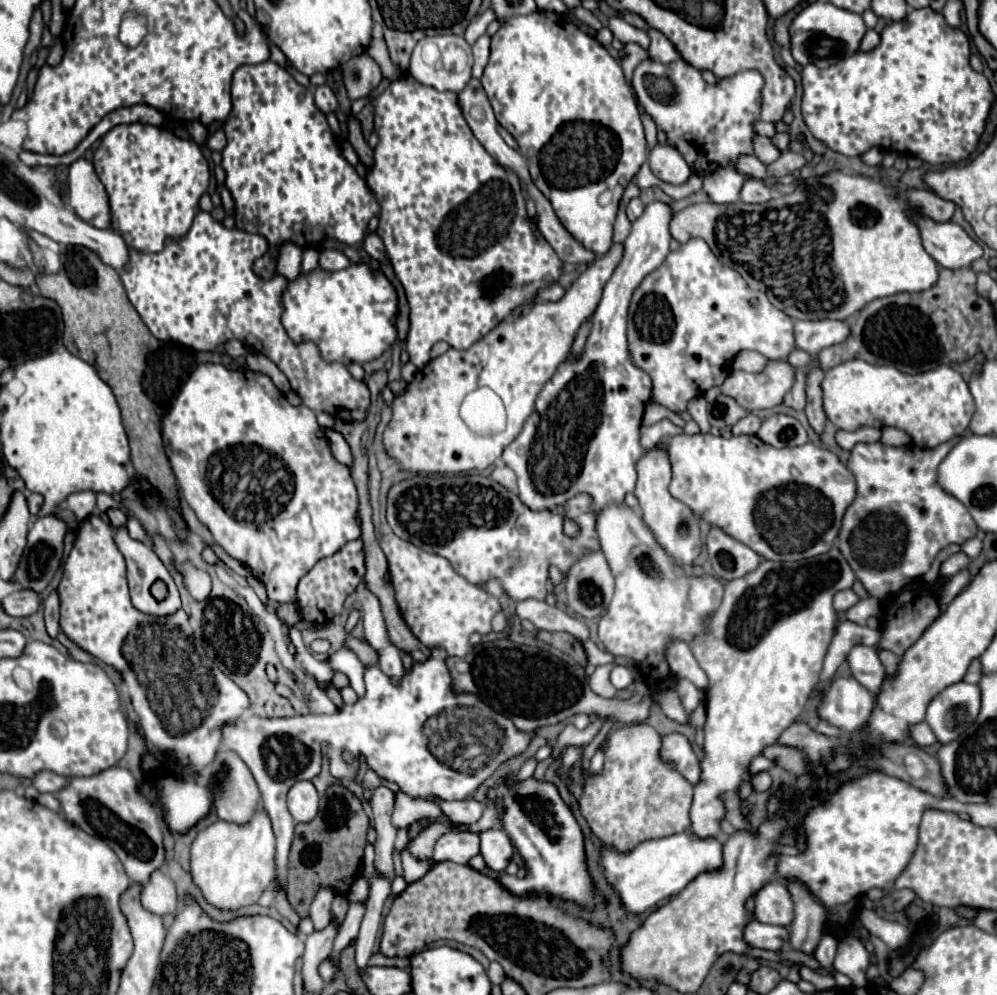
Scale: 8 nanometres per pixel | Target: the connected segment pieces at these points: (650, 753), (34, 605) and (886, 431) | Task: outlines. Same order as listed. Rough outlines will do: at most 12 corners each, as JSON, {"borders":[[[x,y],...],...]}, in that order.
{"borders":[[[646,723],[608,735],[580,811],[620,853],[692,825]],[[16,589],[2,599],[14,617],[34,615],[42,597],[32,589]],[[884,427],[880,441],[890,447],[910,445],[904,431]]]}

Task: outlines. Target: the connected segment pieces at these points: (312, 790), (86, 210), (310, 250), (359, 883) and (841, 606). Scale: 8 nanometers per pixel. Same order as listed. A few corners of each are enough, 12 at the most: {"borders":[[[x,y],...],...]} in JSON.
{"borders":[[[298,781],[288,791],[288,809],[298,823],[318,813],[312,781]],[[84,157],[70,165],[70,203],[94,227],[110,225],[104,185]],[[304,249],[301,273],[309,273],[318,266],[319,250]],[[358,877],[346,893],[348,901],[368,899],[368,881]],[[852,589],[838,591],[834,597],[836,611],[848,611],[858,603]]]}

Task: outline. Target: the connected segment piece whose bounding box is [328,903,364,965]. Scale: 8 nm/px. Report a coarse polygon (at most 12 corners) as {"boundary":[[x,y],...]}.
{"boundary":[[350,903],[348,915],[334,941],[330,961],[358,937],[364,903]]}

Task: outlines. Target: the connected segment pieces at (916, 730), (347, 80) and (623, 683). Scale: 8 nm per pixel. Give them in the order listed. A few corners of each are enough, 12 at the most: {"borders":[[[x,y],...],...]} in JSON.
{"borders":[[[926,721],[912,725],[910,739],[918,747],[936,743],[936,735]],[[368,53],[338,69],[352,101],[370,95],[382,81]],[[616,665],[610,681],[616,689],[626,689],[634,675],[628,667]]]}

